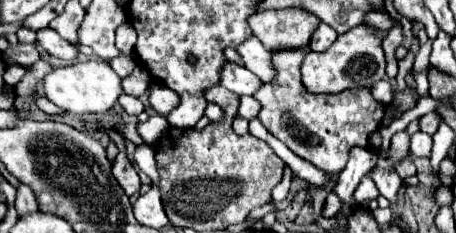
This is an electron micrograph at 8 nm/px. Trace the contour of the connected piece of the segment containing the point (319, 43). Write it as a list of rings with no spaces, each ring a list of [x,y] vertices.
[[[321,22],[321,24],[317,26],[317,30],[313,32],[309,46],[311,46],[311,50],[315,50],[315,52],[325,52],[325,50],[335,42],[335,38],[337,38],[337,32],[335,32],[331,26],[327,26],[325,22]]]

